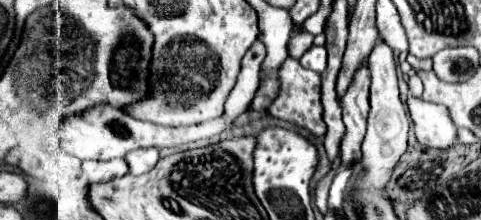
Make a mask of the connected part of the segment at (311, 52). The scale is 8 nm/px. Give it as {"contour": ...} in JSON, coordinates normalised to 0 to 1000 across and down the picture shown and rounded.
{"contour":[[[649,209],[649,218],[640,218],[628,245],[624,291],[632,309],[644,309],[644,318],[653,318],[653,327],[665,336],[678,309],[678,218],[674,209]]]}

